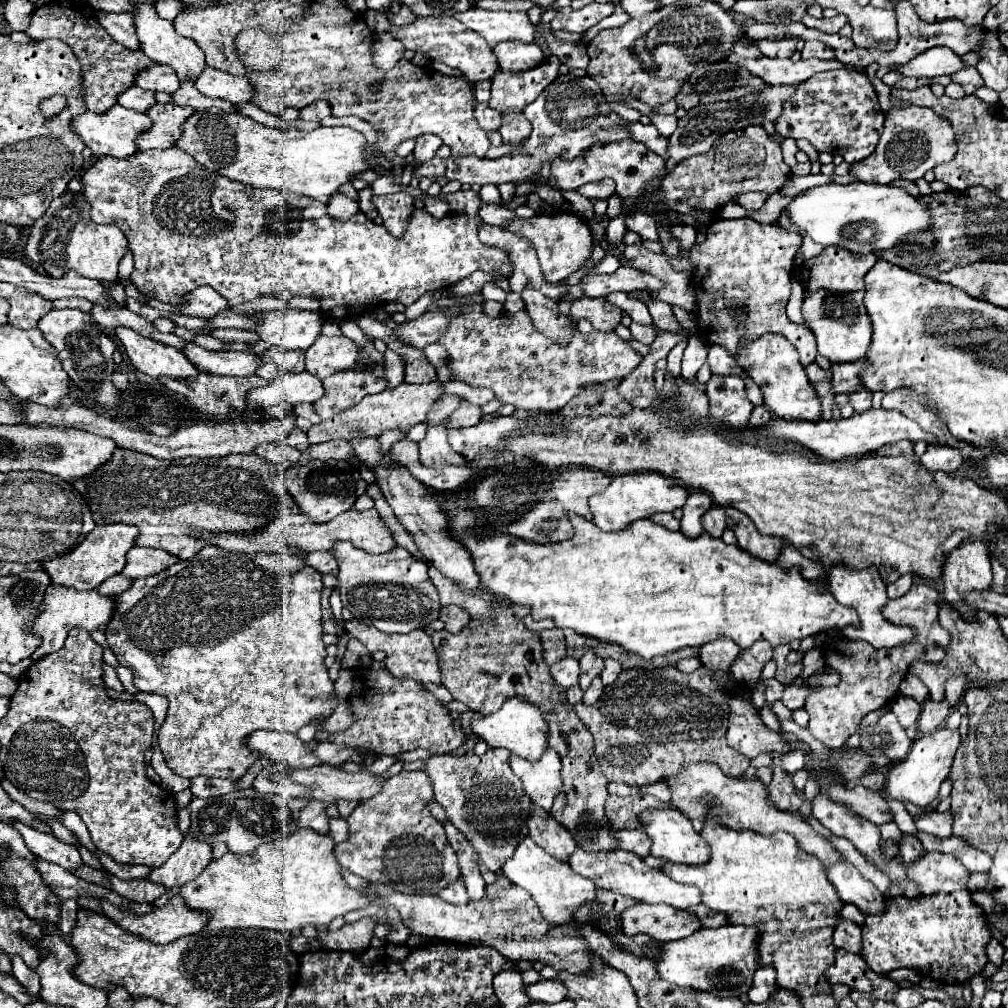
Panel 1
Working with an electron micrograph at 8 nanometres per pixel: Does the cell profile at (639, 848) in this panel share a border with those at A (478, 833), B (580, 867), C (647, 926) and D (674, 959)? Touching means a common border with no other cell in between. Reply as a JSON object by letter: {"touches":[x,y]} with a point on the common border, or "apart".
{"A":"apart","B":{"touches":[630,852]},"C":"apart","D":"apart"}

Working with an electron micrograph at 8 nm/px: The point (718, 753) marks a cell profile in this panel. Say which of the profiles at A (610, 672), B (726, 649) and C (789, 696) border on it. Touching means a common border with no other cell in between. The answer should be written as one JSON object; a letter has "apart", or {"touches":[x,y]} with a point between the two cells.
{"A":{"touches":[615,680]},"B":{"touches":[713,670]},"C":"apart"}

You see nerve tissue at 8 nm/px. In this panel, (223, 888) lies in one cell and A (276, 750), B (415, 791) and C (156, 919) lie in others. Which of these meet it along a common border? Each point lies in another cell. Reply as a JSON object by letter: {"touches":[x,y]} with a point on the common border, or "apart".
{"A":"apart","B":{"touches":[335,856]},"C":{"touches":[194,910]}}

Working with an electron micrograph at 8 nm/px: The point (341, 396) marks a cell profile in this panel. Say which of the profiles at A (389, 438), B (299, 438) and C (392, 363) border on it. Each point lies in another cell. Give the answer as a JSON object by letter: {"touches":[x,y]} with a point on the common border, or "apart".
{"A":"apart","B":"apart","C":{"touches":[386,381]}}

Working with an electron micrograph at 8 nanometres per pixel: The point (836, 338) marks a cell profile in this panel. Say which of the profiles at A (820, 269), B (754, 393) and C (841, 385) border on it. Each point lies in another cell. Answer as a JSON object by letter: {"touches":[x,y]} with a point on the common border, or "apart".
{"A":{"touches":[834,291]},"B":"apart","C":{"touches":[847,361]}}

